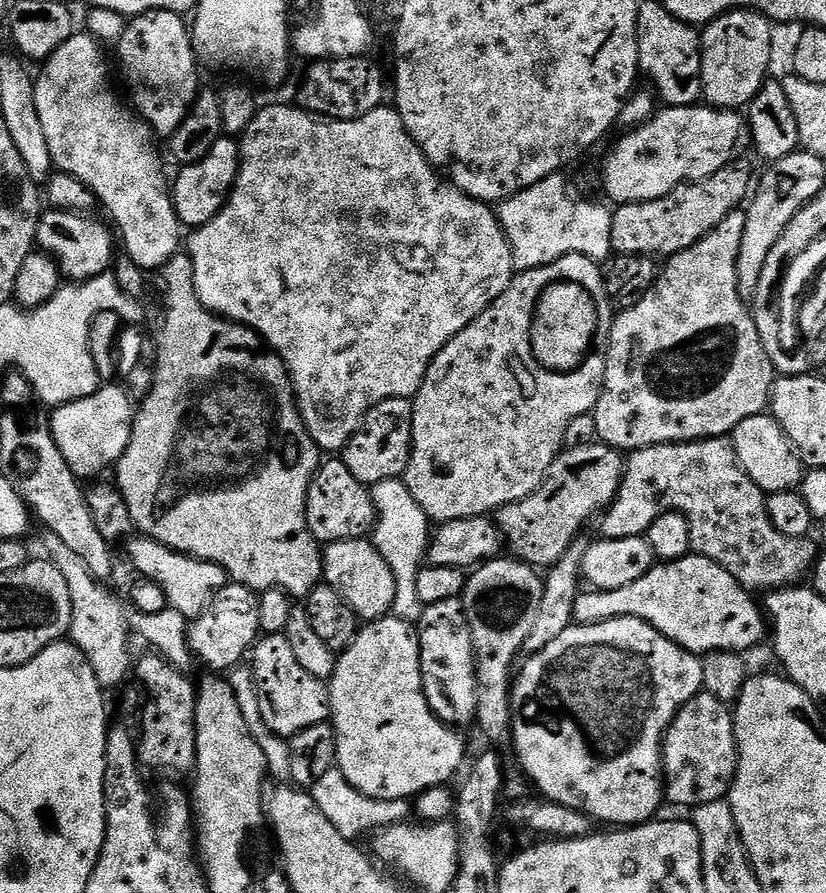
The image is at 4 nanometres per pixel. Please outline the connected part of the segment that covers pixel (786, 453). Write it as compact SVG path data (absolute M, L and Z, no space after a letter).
M761 414L738 422L738 426L730 434L730 439L742 470L746 470L748 477L765 494L795 492L799 489L806 469L786 430L782 430L782 426L772 415Z

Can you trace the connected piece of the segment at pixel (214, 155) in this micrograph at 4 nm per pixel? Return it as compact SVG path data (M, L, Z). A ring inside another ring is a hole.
M222 138L214 142L214 150L202 158L202 162L183 165L179 171L170 188L172 204L176 207L181 225L185 229L195 230L214 219L228 201L240 172L240 145L235 139Z

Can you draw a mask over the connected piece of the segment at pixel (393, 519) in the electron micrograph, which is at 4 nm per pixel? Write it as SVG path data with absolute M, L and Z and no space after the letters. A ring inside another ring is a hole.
M403 479L387 480L371 485L372 500L376 503L376 526L370 533L370 539L376 545L378 554L386 558L386 566L394 574L396 597L392 612L400 620L419 621L425 606L418 598L418 574L426 564L428 542L430 539L430 521L428 515L414 502L414 494L404 485Z

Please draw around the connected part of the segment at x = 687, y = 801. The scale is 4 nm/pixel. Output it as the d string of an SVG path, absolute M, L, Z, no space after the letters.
M702 690L678 710L664 735L662 775L667 803L681 804L685 810L691 810L706 802L725 799L732 789L739 757L733 709Z

